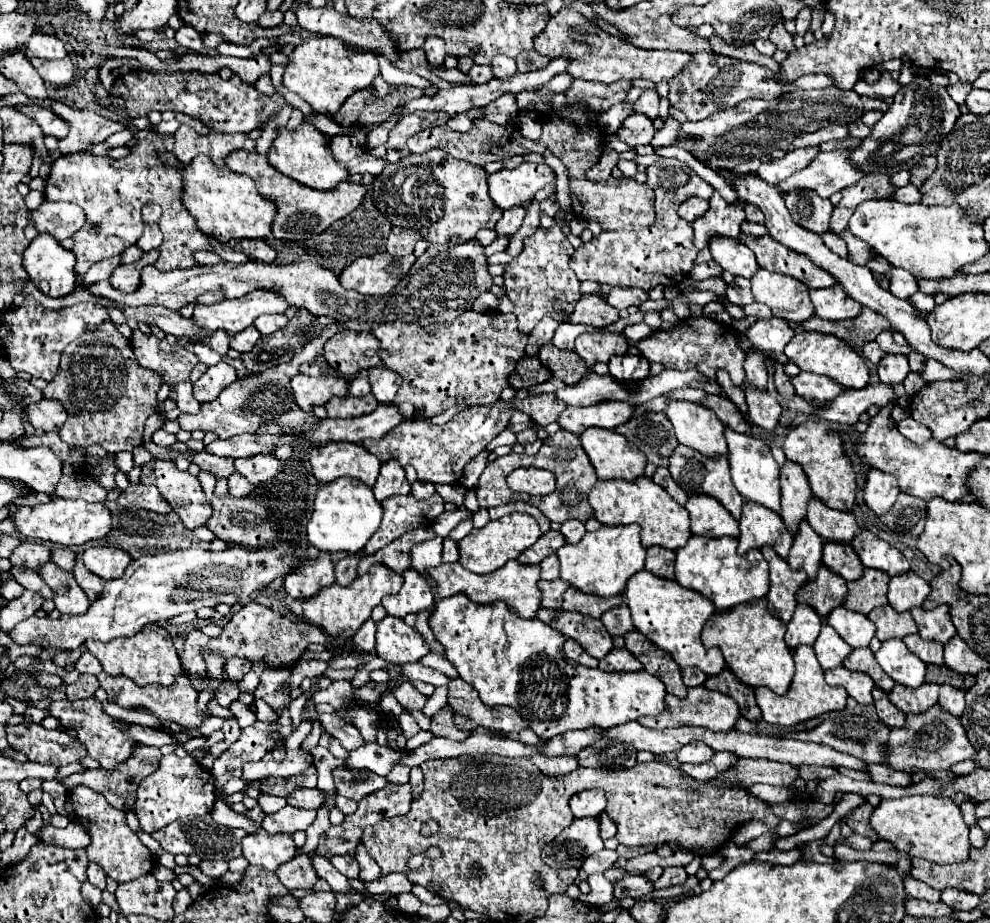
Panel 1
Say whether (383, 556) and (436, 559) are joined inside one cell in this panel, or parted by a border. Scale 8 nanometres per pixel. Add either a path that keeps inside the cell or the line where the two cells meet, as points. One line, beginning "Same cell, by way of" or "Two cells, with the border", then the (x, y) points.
Two cells, with the border (411, 568), (412, 547), (415, 547), (418, 543), (422, 543), (422, 541), (434, 539), (434, 537), (437, 536)

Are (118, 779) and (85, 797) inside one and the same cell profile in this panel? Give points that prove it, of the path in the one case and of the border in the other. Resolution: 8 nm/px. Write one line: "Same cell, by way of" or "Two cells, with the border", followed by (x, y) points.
Two cells, with the border (69, 790), (73, 790), (78, 785), (85, 785), (97, 791), (97, 794), (104, 795), (106, 801), (112, 807), (127, 813)

